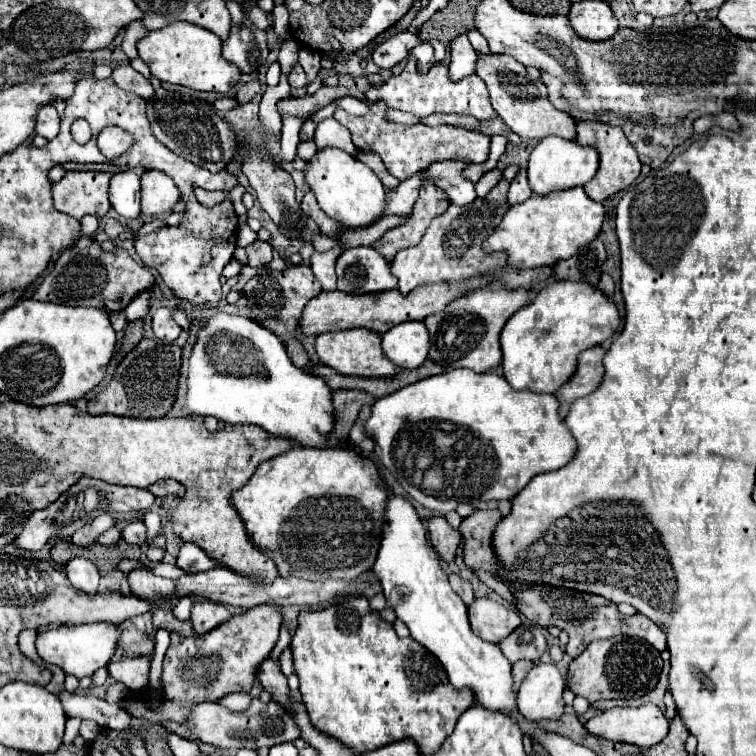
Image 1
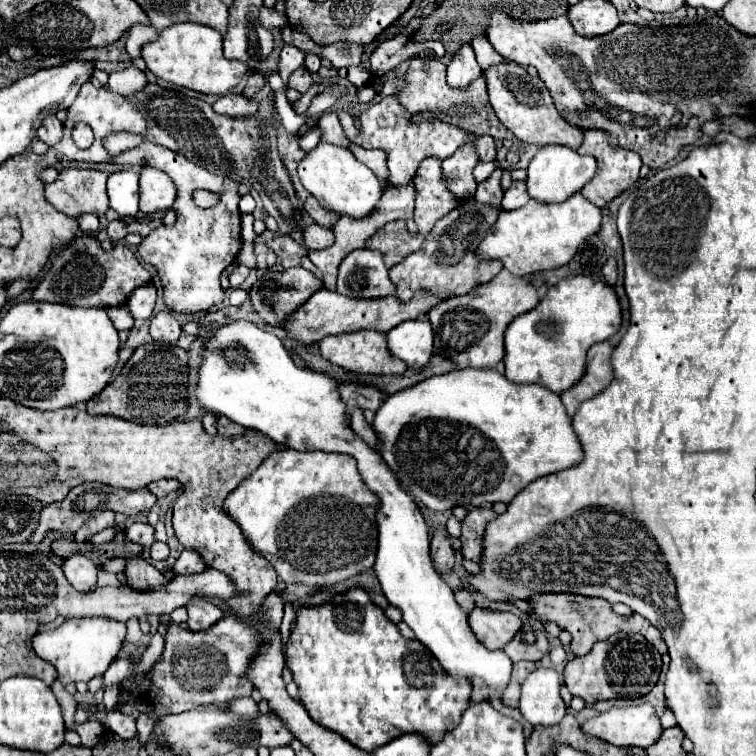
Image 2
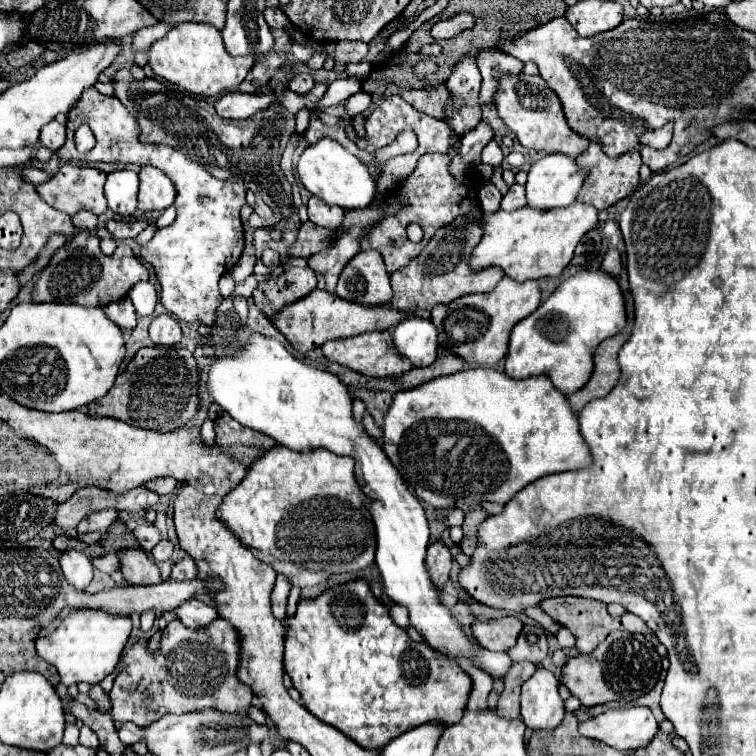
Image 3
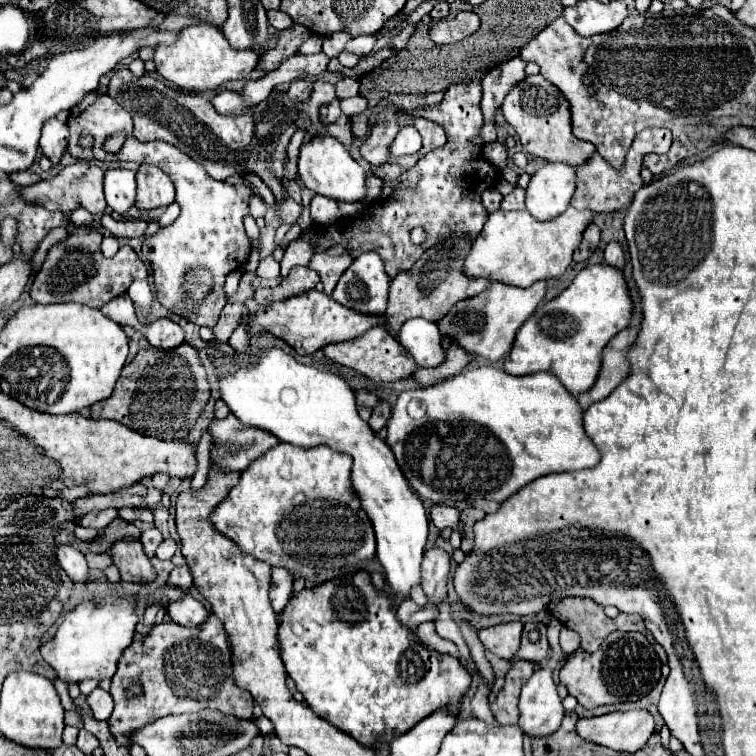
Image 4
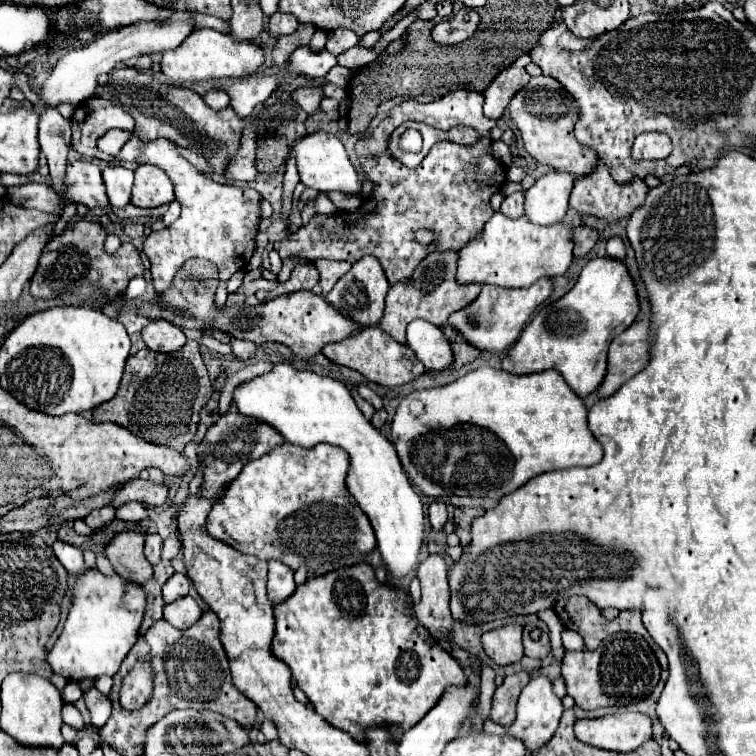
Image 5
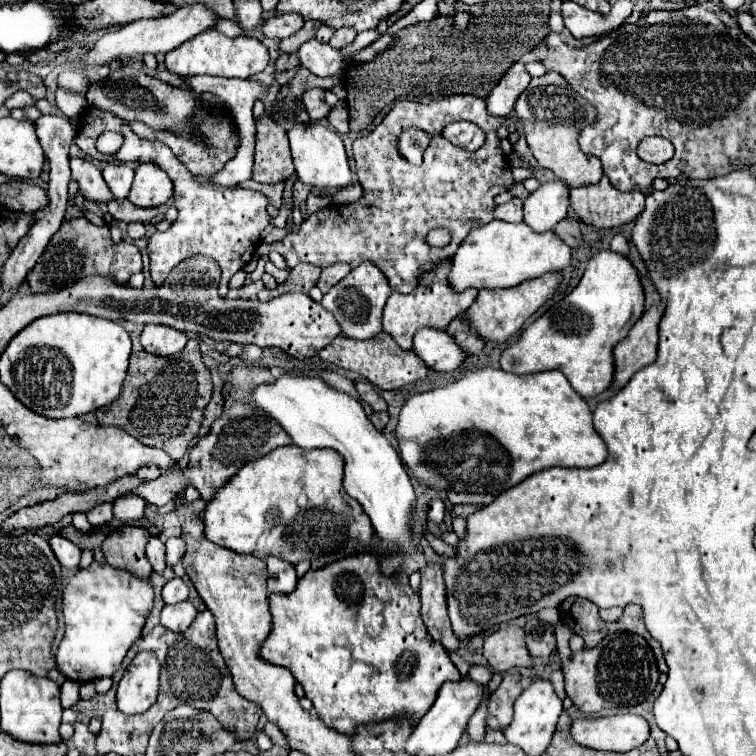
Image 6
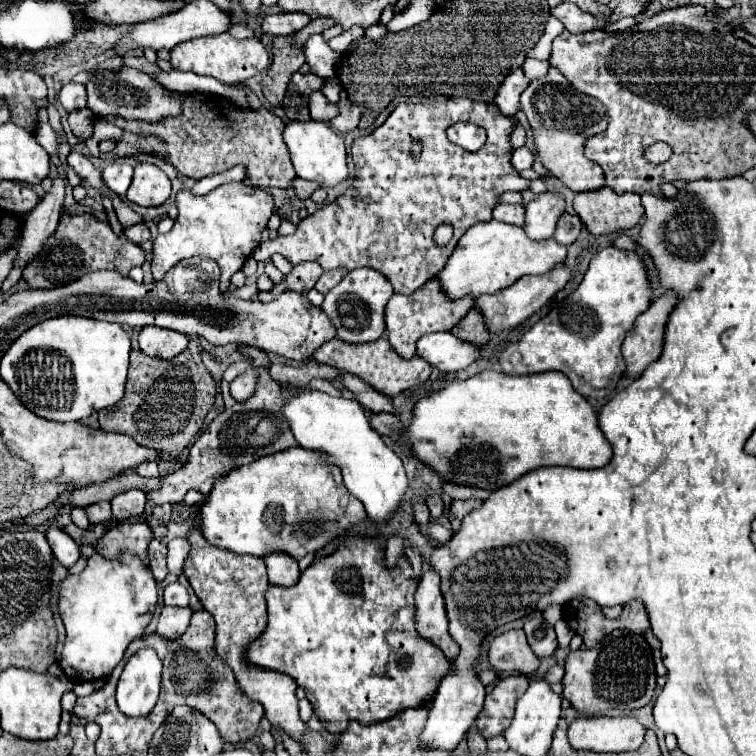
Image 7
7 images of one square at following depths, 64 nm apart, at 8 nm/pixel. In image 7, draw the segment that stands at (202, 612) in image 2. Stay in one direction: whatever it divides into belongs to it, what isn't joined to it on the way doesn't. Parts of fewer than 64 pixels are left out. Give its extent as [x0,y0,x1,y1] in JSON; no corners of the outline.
[158,606,192,640]

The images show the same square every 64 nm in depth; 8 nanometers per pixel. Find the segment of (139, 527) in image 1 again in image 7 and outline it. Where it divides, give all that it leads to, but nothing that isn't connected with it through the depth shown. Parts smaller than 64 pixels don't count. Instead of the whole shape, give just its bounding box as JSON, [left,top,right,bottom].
[148,538,168,582]

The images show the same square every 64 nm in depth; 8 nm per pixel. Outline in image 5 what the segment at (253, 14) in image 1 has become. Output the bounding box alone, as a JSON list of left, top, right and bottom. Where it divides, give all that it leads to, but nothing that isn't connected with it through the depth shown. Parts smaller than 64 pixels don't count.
[268,12,300,36]

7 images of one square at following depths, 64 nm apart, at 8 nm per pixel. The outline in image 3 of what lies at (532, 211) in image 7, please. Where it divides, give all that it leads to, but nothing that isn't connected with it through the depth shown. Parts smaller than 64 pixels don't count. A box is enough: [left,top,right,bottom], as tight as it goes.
[526,154,584,208]

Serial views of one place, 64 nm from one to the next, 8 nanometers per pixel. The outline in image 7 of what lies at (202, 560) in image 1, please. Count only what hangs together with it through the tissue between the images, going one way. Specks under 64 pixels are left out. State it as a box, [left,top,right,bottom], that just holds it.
[164,582,188,608]

